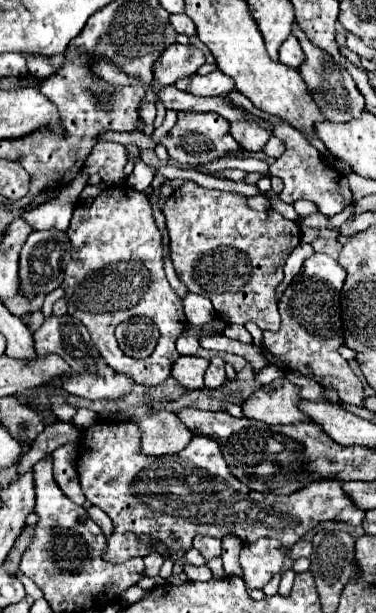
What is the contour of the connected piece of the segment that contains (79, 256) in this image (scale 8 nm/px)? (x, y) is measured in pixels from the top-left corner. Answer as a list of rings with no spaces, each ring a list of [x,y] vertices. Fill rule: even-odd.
[[[116,184],[106,188],[92,206],[78,204],[68,228],[72,260],[64,270],[64,300],[68,314],[78,318],[90,332],[102,358],[116,370],[134,378],[142,386],[158,386],[170,376],[174,360],[180,356],[176,338],[186,330],[182,300],[170,288],[162,262],[162,234],[154,222],[148,196]],[[130,316],[148,316],[160,328],[160,344],[150,358],[128,358],[114,340],[118,322]]]

